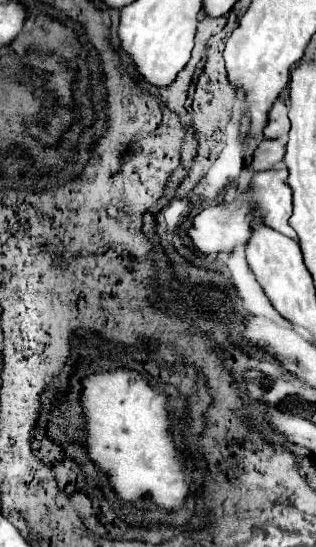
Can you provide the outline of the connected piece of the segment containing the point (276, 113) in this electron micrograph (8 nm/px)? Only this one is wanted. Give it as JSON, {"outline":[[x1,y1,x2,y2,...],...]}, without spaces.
{"outline":[[281,98,273,104,269,112,269,122,265,126,265,138,285,138,289,134,289,116,287,116,287,106]]}

